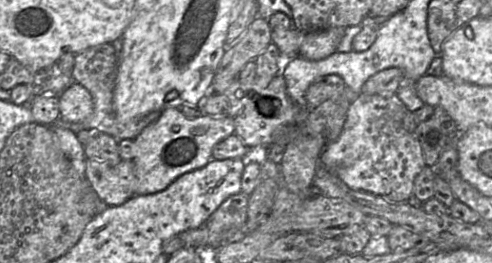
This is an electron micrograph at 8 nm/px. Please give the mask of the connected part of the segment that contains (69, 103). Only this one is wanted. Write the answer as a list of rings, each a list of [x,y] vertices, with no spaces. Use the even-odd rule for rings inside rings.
[[[73,83],[59,97],[59,119],[68,123],[88,120],[94,111],[91,94],[78,83]]]

